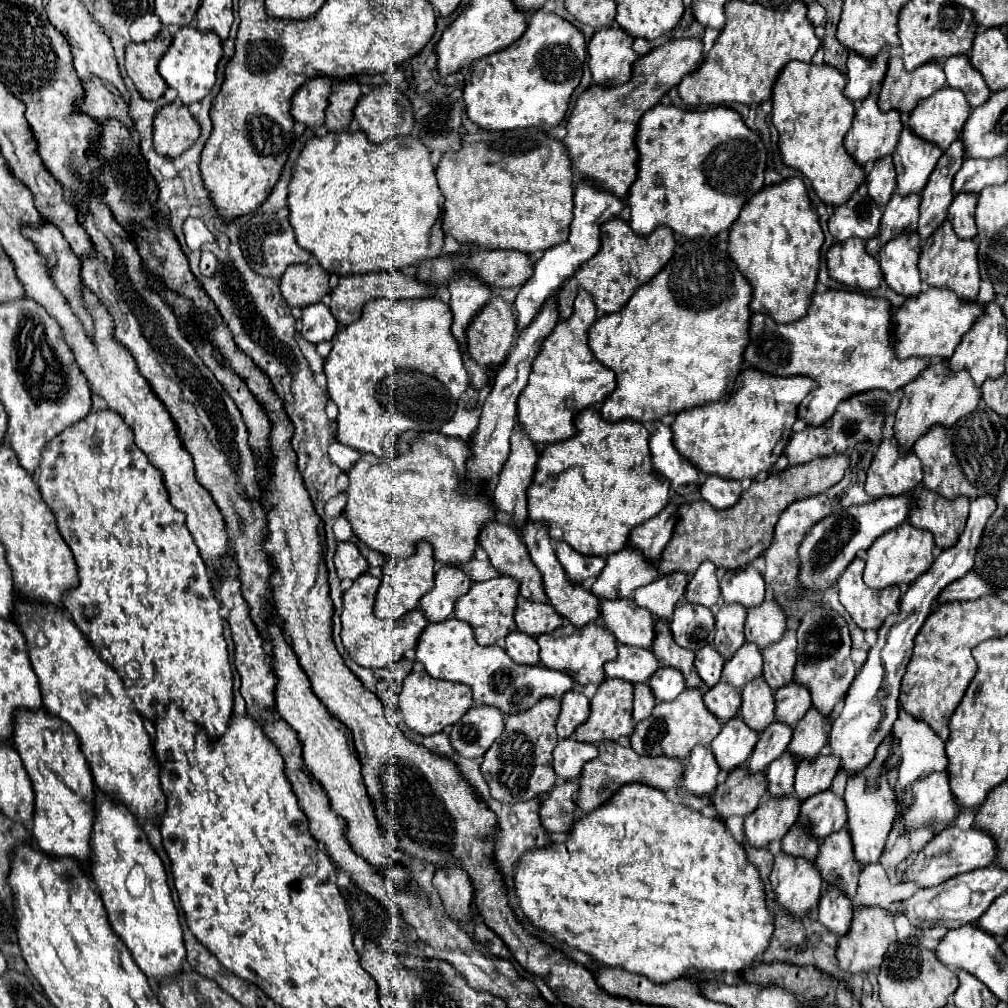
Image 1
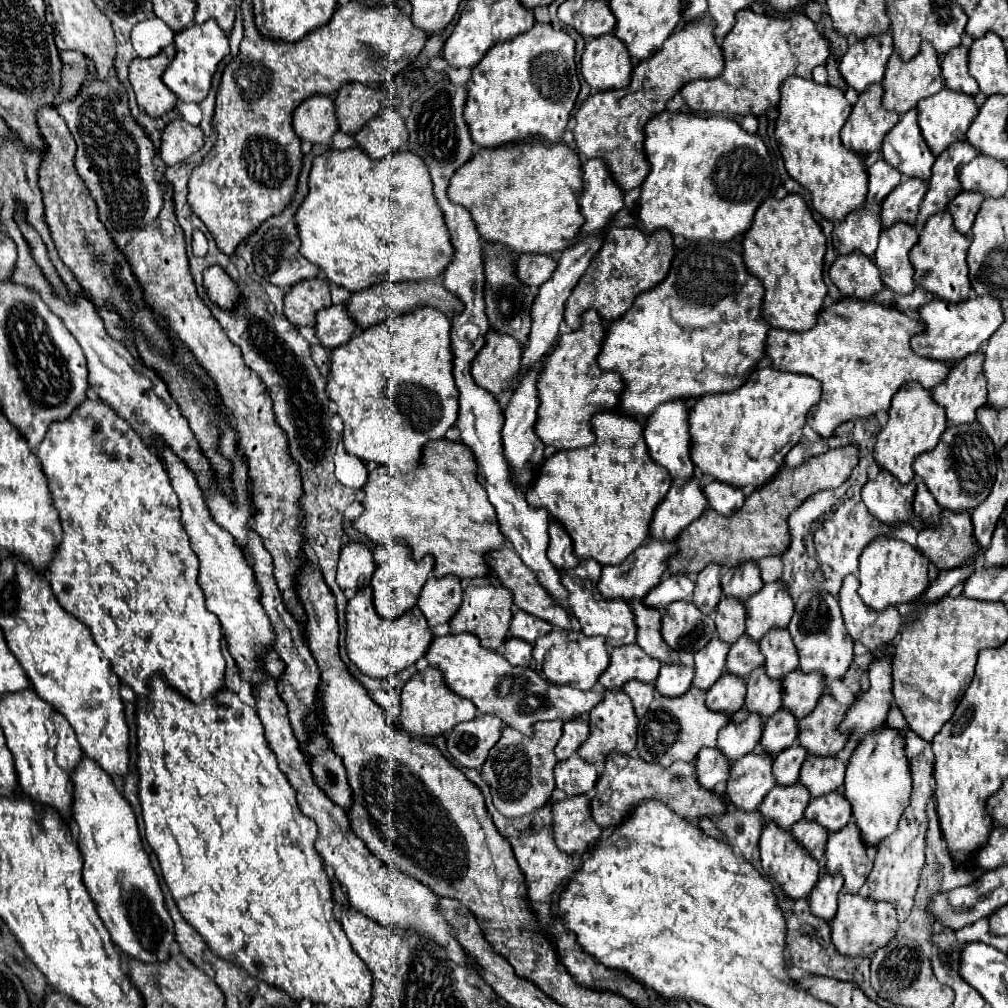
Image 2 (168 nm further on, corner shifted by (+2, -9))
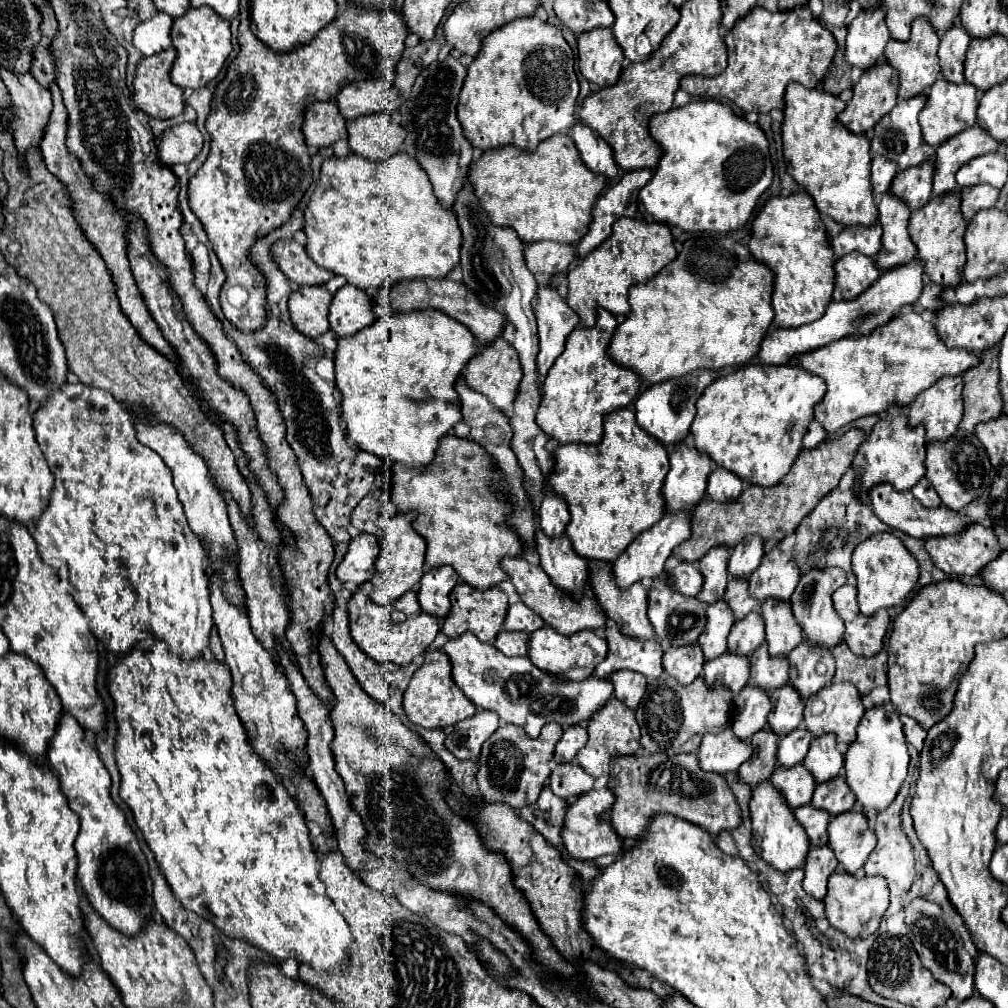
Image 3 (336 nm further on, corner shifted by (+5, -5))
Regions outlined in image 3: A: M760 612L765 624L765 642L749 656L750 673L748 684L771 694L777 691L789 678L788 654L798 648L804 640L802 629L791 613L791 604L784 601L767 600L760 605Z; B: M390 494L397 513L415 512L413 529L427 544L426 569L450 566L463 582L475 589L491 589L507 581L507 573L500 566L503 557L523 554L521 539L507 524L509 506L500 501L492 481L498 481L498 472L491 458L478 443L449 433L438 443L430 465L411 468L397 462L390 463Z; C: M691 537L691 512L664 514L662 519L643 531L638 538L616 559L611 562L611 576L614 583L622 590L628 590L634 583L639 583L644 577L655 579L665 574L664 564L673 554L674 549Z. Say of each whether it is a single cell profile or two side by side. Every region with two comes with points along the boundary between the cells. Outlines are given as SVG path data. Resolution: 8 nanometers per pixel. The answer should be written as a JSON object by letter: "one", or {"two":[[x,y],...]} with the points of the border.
{"A":{"two":[[765,641],[767,652],[771,656],[784,656],[787,658]]},"B":"one","C":"one"}

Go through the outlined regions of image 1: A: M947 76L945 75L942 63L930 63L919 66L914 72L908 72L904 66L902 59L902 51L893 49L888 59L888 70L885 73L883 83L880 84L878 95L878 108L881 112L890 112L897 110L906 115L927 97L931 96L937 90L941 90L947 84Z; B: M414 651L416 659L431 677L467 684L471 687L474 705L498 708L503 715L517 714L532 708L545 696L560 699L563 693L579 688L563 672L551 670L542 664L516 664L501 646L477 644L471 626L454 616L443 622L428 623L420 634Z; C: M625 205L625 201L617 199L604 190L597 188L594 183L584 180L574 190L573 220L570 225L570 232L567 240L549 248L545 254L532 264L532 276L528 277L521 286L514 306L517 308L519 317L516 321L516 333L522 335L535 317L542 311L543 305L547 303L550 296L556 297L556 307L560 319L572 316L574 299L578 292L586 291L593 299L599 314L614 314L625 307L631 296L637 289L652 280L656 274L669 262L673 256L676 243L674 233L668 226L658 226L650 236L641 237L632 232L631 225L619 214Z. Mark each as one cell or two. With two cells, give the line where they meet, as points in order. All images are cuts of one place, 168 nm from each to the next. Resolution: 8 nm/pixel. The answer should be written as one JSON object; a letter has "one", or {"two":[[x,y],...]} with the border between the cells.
{"A":"one","B":"one","C":{"two":[[618,217],[607,219],[599,227],[598,250],[557,290],[555,295]]}}

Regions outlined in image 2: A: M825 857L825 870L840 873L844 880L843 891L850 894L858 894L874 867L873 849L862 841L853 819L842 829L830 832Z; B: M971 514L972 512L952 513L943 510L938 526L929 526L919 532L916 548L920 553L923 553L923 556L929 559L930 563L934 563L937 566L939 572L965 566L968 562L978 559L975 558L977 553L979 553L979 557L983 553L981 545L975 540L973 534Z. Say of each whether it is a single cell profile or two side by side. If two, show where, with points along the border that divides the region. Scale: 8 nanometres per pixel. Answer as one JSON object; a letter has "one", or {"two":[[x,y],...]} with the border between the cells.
{"A":"one","B":"one"}

